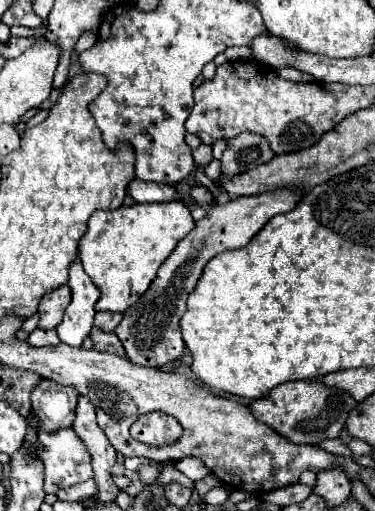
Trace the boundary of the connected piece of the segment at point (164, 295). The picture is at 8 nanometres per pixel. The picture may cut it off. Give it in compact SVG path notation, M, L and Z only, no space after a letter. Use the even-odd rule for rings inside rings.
M274 189L260 195L238 197L226 205L214 205L208 215L202 217L196 227L176 245L168 261L164 261L160 267L156 281L152 281L148 287L148 293L144 293L144 297L140 297L132 309L126 309L122 323L114 329L126 349L128 361L134 365L160 369L162 365L180 359L186 347L182 341L180 319L186 311L186 297L196 287L206 263L226 249L244 247L262 229L262 225L268 223L270 217L292 211L300 197L302 195L294 189Z

